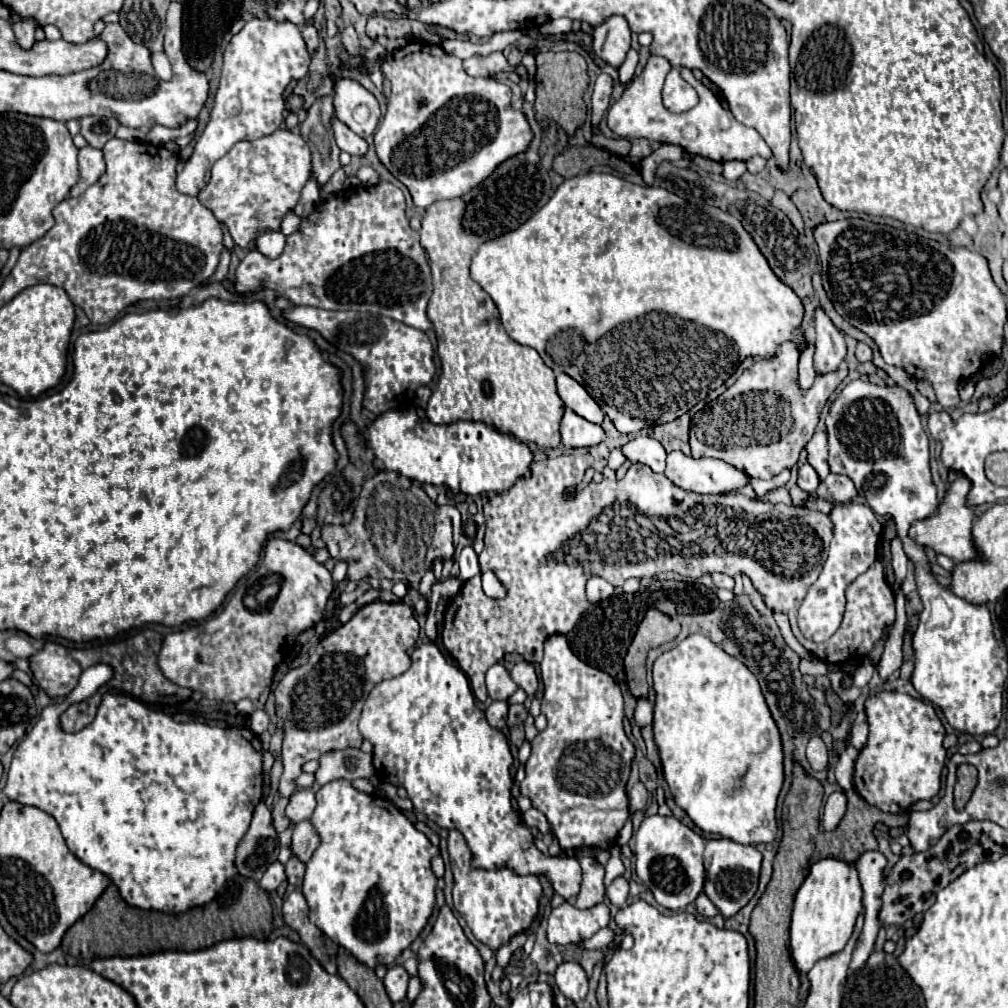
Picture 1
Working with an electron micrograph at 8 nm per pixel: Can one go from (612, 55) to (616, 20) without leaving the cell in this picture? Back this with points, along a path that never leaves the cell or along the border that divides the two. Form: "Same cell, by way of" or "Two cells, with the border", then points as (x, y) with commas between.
Same cell, by way of (611, 38)

